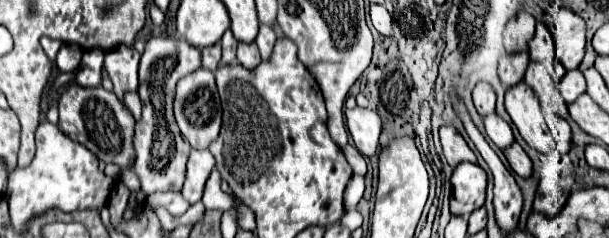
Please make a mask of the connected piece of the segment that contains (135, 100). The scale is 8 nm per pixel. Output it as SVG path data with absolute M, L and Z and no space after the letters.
M126 93L124 95L124 105L132 111L132 115L134 115L134 119L138 121L138 117L140 117L140 97L138 97L138 93Z

